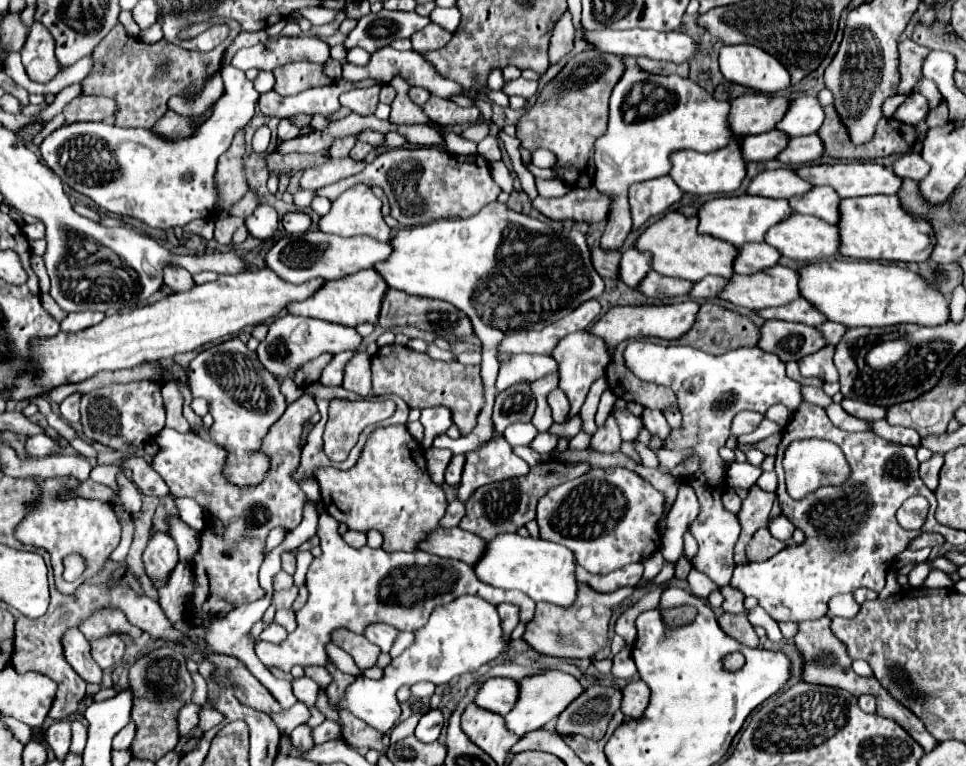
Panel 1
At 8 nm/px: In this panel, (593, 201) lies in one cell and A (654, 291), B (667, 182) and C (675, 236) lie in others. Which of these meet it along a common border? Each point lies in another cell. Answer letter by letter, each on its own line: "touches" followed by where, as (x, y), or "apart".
A: apart
B: apart
C: apart

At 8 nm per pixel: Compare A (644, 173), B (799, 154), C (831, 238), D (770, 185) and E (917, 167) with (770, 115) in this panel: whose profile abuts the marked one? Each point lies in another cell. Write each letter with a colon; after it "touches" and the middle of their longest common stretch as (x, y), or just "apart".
A: touches (729, 121)
B: apart
C: apart
D: apart
E: apart

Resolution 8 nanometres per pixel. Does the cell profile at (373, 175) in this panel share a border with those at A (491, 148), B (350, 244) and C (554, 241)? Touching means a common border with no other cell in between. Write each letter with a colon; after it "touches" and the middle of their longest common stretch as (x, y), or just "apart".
A: touches (484, 157)
B: apart
C: touches (445, 218)

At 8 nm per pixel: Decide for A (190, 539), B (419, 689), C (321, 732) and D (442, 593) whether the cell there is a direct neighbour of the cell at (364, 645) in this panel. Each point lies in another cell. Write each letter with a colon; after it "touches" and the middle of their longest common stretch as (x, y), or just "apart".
A: apart
B: apart
C: apart
D: touches (345, 628)

